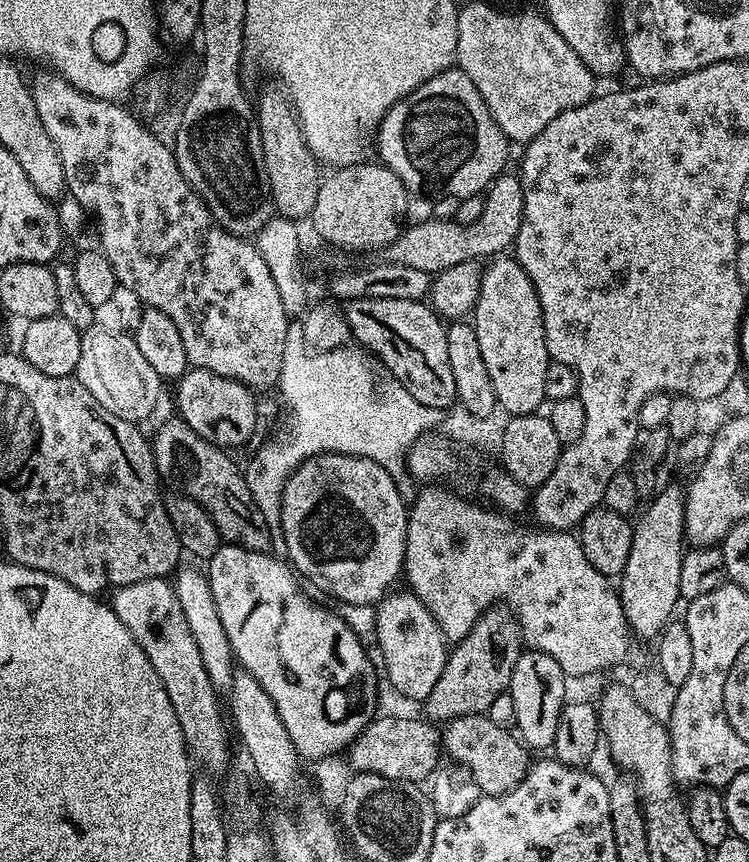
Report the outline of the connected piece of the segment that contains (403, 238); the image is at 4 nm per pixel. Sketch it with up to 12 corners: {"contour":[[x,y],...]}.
{"contour":[[501,174],[478,222],[409,223],[383,259],[435,274],[515,245],[524,186]]}

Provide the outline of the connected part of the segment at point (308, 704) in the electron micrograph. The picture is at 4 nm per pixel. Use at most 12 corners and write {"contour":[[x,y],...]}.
{"contour":[[276,554],[206,575],[235,663],[300,756],[377,715],[362,636]]}

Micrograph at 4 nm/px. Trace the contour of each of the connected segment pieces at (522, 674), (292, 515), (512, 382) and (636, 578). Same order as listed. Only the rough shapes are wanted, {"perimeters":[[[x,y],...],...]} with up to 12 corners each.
{"perimeters":[[[521,651],[510,674],[515,731],[551,749],[569,681],[562,666]],[[337,452],[284,483],[283,551],[340,604],[401,579],[408,508]],[[482,274],[474,327],[496,403],[540,412],[550,357],[534,282]],[[683,487],[635,521],[618,591],[633,637],[655,641],[681,603]]]}

